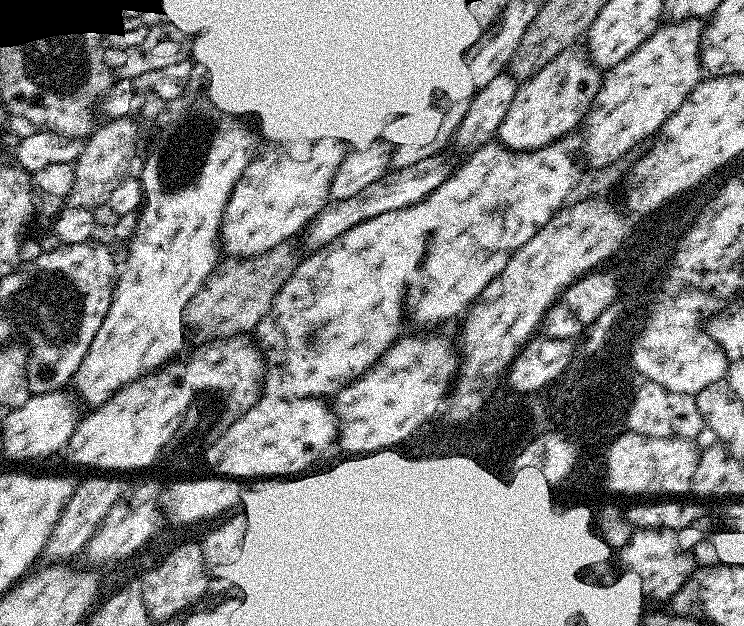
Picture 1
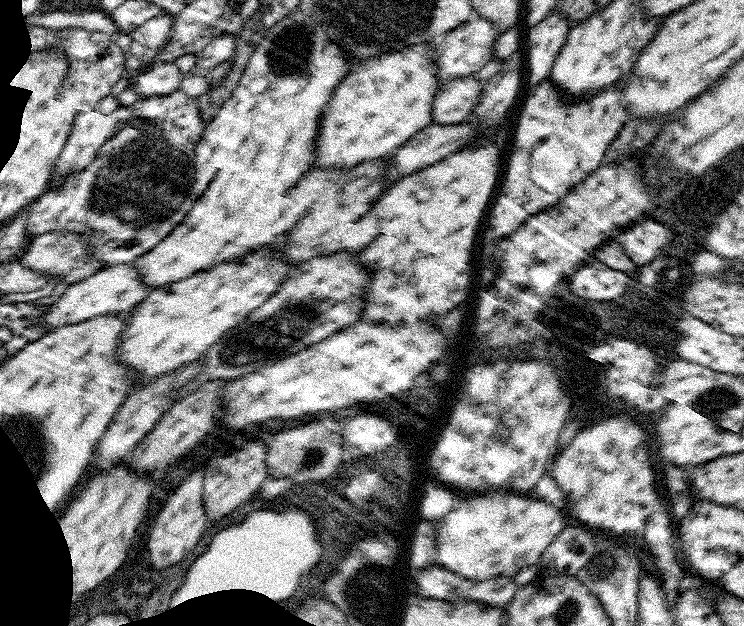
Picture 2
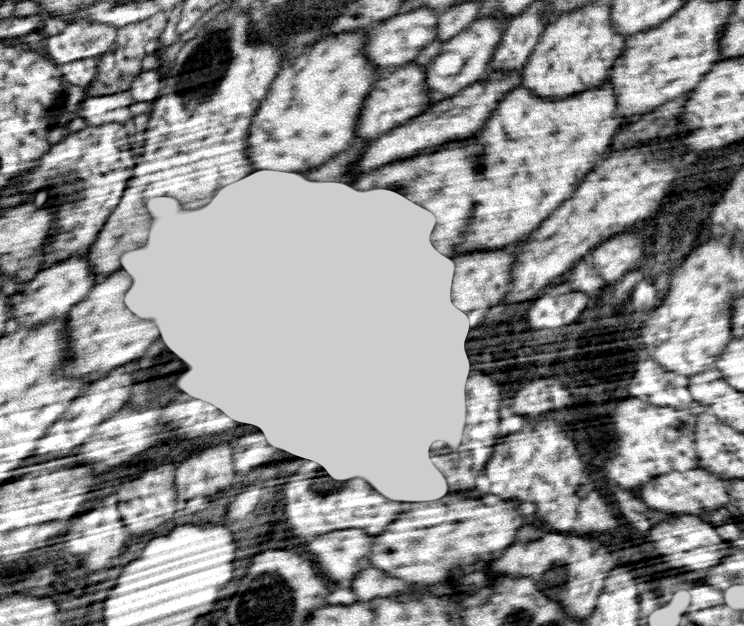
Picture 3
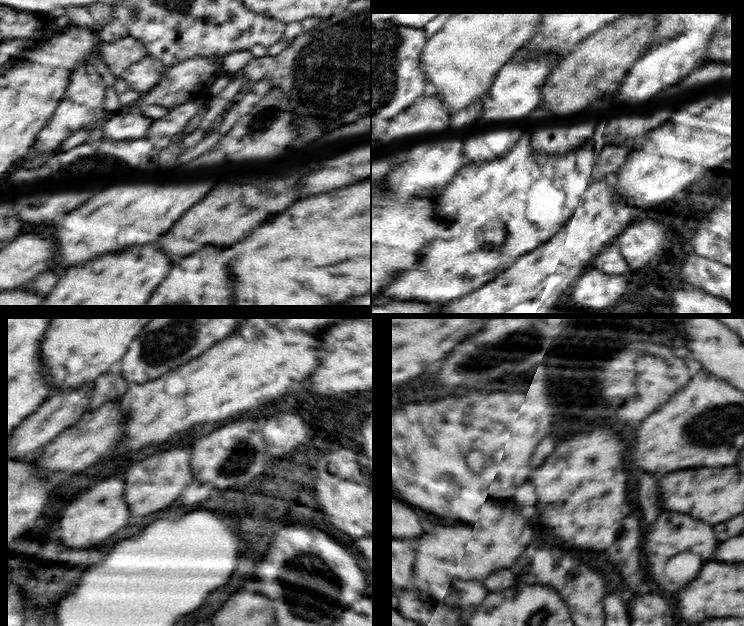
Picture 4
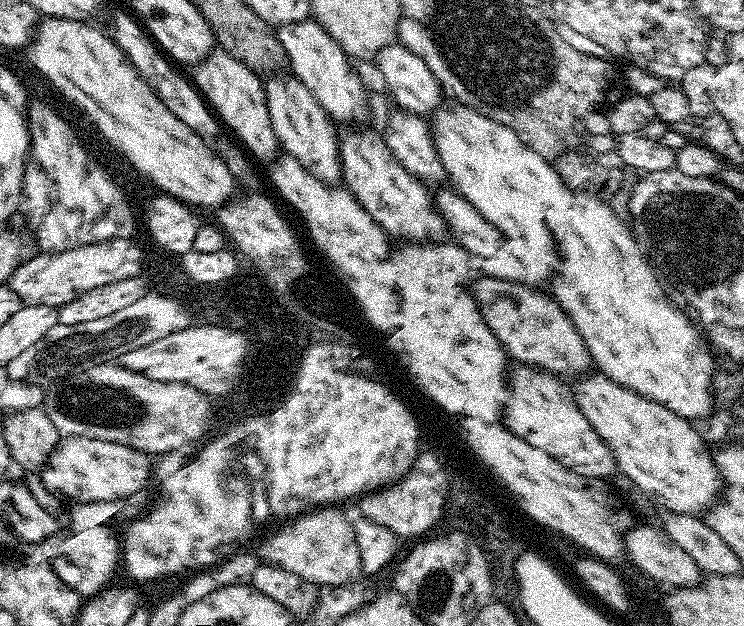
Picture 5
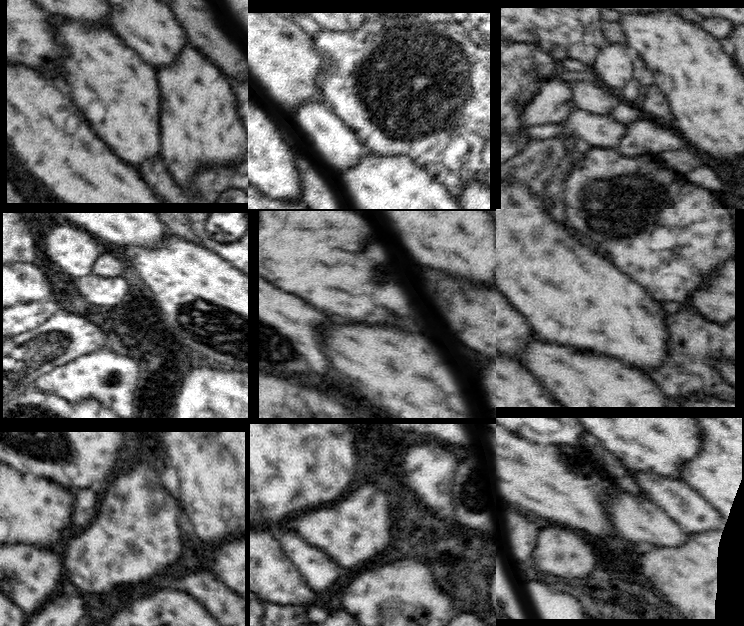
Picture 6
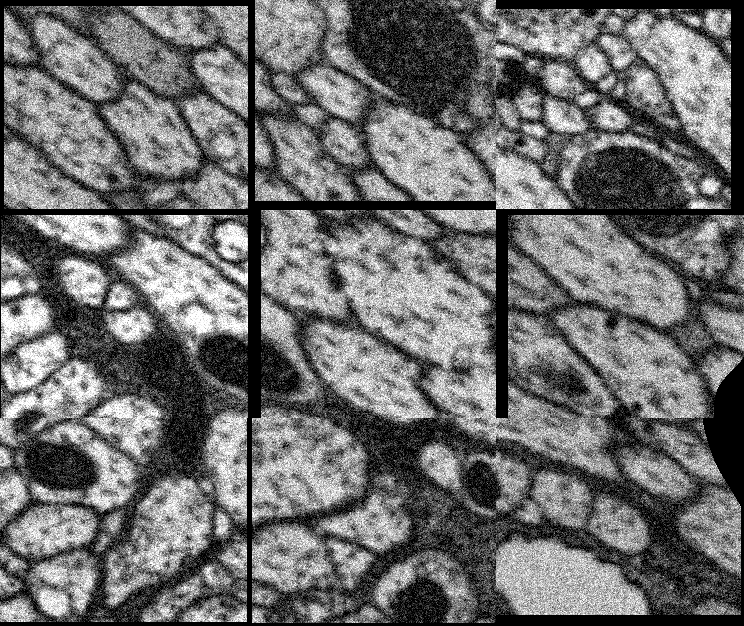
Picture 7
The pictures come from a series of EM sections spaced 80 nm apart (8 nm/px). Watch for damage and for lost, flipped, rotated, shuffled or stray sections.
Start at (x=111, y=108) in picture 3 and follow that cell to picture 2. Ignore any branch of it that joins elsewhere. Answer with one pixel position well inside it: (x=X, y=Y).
(x=157, y=79)

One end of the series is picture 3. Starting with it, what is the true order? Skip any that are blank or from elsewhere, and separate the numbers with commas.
3, 1, 2, 4, 7, 5, 6

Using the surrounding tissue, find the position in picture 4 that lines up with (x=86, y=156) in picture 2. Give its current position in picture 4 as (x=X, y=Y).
(x=40, y=164)

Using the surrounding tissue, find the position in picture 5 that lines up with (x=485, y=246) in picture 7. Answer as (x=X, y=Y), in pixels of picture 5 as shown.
(x=505, y=285)

